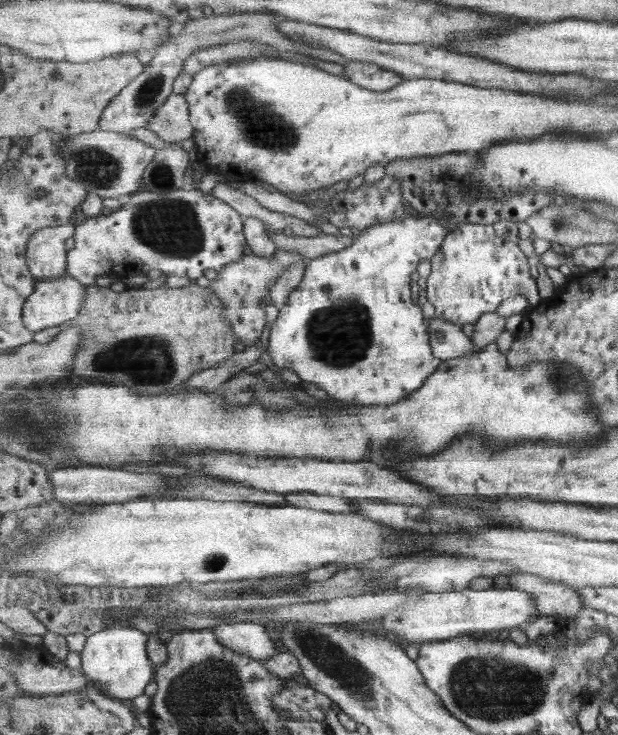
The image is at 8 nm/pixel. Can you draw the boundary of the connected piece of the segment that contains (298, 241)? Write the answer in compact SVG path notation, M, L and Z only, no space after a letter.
M270 227L270 237L275 241L277 248L297 251L304 254L306 260L316 259L333 252L339 252L344 248L349 248L354 242L355 236L344 236L338 234L321 233L316 237L286 236L281 233L272 233L273 227Z

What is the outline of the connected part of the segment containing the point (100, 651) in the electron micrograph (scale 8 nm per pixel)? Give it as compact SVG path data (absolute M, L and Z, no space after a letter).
M113 625L88 637L85 649L79 654L87 678L93 680L105 694L116 699L131 700L145 692L155 681L157 666L148 656L149 634L125 625Z

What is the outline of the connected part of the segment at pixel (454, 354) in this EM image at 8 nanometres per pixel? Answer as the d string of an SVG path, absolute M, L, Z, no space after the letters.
M433 317L429 323L433 354L442 361L471 356L479 351L476 349L475 341L467 337L461 326L438 317Z

